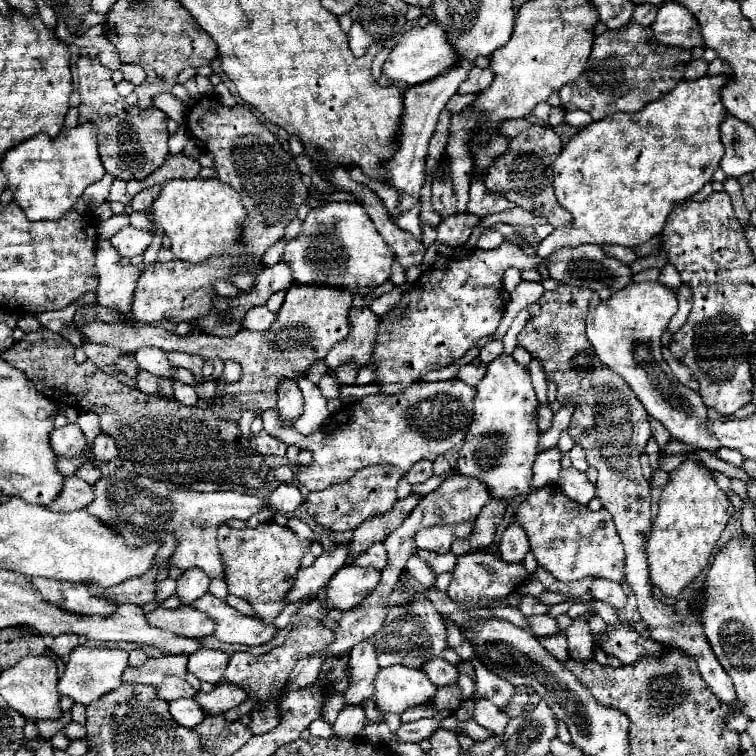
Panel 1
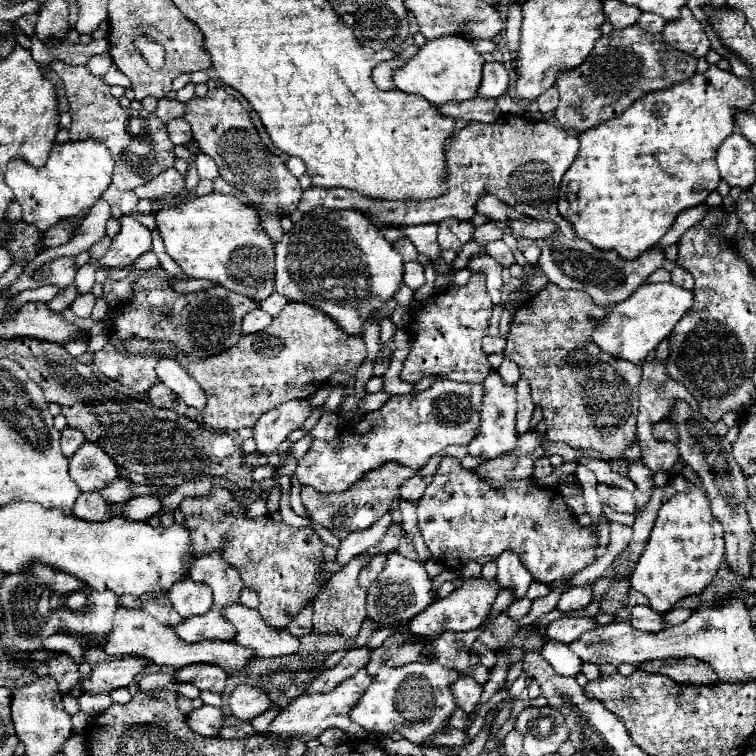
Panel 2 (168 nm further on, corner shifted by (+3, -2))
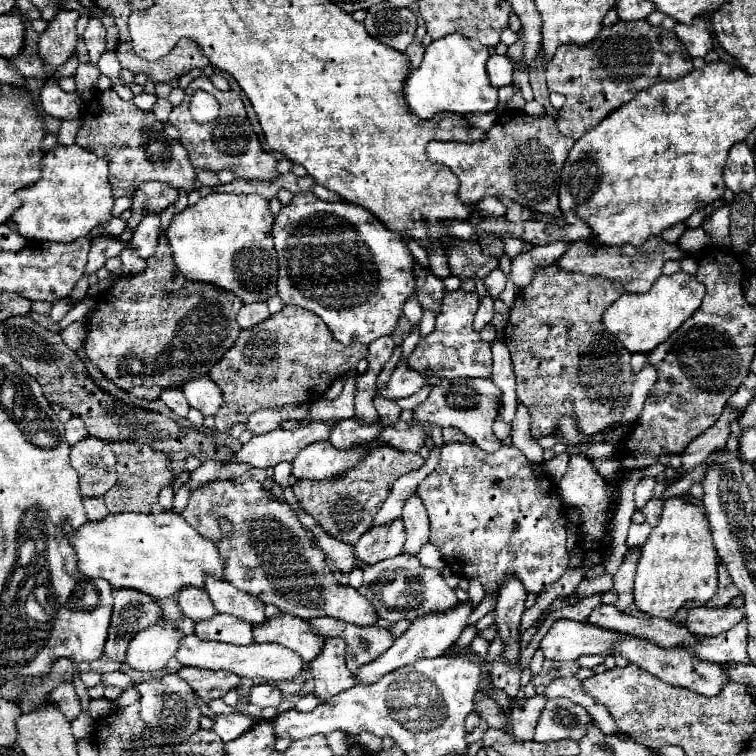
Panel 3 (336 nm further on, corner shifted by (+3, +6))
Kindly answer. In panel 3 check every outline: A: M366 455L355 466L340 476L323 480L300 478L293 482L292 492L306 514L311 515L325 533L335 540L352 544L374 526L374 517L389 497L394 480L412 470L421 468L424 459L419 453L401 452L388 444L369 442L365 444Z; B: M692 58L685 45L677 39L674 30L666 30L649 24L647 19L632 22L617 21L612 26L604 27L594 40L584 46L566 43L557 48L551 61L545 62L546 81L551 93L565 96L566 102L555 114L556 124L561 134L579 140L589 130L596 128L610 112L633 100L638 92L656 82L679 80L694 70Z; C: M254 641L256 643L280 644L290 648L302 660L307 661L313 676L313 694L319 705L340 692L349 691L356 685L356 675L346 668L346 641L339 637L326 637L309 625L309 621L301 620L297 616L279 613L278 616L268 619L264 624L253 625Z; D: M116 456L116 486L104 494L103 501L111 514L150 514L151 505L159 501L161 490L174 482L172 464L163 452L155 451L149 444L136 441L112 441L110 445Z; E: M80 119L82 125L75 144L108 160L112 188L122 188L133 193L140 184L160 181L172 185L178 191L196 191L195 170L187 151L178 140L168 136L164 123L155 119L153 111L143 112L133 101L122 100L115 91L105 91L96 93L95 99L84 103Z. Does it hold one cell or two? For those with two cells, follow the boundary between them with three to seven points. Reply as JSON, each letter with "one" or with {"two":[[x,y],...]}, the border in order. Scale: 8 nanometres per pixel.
{"A":"one","B":"one","C":{"two":[[326,637],[320,652],[308,663]]},"D":"one","E":"one"}

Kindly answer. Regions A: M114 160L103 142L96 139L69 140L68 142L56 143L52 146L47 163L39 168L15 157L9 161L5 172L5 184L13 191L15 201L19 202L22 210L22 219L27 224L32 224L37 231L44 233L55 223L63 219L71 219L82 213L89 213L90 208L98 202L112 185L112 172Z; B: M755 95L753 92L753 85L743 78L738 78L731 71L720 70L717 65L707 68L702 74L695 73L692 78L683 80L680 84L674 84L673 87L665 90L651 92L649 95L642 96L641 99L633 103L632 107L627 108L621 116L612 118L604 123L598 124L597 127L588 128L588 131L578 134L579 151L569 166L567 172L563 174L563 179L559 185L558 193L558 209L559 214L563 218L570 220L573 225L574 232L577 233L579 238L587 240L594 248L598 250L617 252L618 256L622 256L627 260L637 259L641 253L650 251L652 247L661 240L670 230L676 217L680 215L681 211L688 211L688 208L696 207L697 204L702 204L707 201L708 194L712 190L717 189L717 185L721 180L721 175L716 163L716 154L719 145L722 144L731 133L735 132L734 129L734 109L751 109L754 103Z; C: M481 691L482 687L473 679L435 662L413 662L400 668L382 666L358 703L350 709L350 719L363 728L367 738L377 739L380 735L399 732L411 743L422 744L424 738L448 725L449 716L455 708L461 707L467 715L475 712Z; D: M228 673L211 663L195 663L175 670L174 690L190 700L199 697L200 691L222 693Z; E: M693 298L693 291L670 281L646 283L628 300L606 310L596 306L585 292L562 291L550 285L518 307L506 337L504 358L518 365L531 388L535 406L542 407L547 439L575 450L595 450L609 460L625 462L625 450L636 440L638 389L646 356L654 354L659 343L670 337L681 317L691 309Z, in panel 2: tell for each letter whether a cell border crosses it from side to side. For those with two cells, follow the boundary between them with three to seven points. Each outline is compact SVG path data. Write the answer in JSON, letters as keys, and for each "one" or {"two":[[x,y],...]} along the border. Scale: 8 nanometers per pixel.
{"A":"one","B":"one","C":{"two":[[462,677],[449,688],[458,706]]},"D":{"two":[[176,679],[192,683],[200,690]]},"E":{"two":[[607,310],[592,330],[591,340],[603,351],[641,366]]}}

